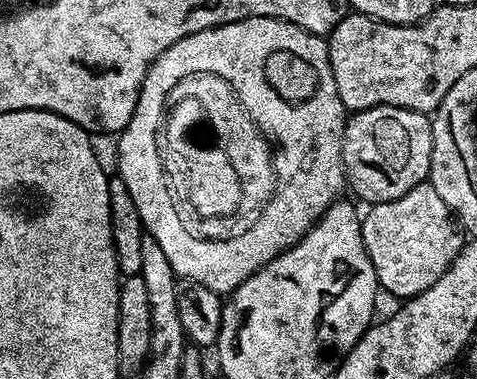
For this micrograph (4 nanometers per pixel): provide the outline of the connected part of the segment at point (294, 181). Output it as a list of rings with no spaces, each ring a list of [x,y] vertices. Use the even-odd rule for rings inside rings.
[[[245,18],[239,22],[229,22],[223,26],[213,26],[204,32],[196,32],[192,36],[184,36],[184,40],[176,40],[176,44],[172,44],[172,48],[164,51],[157,60],[148,68],[148,72],[142,81],[142,87],[137,91],[138,99],[136,100],[136,108],[132,112],[132,120],[128,120],[128,124],[117,135],[118,140],[118,170],[116,177],[124,182],[128,193],[132,196],[132,201],[136,204],[136,212],[139,213],[139,220],[142,222],[142,229],[152,240],[156,240],[156,244],[160,244],[161,251],[164,256],[168,256],[168,264],[172,264],[175,275],[178,278],[187,278],[188,280],[196,280],[200,284],[204,284],[204,288],[212,288],[212,292],[223,296],[229,296],[235,288],[244,280],[248,280],[248,276],[252,276],[261,266],[268,264],[276,255],[281,254],[290,246],[296,245],[299,240],[309,232],[314,223],[317,222],[325,210],[330,206],[330,203],[339,197],[338,189],[344,186],[344,167],[342,165],[342,131],[348,121],[347,111],[344,109],[340,96],[336,92],[336,80],[332,76],[332,68],[330,67],[330,47],[327,39],[321,34],[309,34],[306,30],[302,30],[296,24],[285,22],[279,18]],[[190,70],[200,70],[200,80],[205,83],[219,84],[225,81],[232,88],[232,93],[235,94],[236,100],[240,100],[240,104],[244,104],[244,108],[254,119],[255,124],[259,127],[263,137],[272,147],[272,158],[290,158],[290,166],[295,166],[296,170],[284,176],[282,185],[274,187],[273,194],[266,201],[266,207],[258,213],[258,218],[250,226],[250,233],[243,234],[242,237],[236,238],[233,242],[221,242],[219,239],[196,238],[189,235],[184,228],[183,221],[178,222],[173,209],[170,207],[170,201],[164,198],[164,177],[163,165],[164,154],[157,152],[154,154],[154,126],[158,126],[158,106],[162,107],[162,98],[172,98],[171,94],[178,88],[174,83],[174,78],[182,78],[182,74],[190,74]]]

